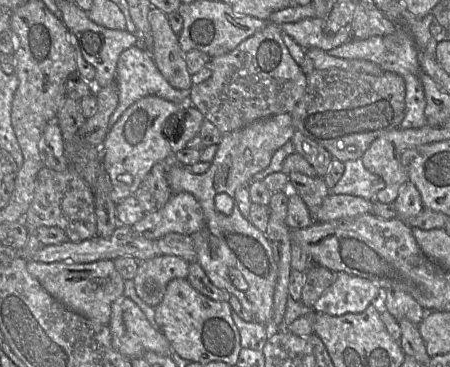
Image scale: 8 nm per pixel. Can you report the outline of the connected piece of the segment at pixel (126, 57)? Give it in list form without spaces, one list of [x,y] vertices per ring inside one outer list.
[[[141,44],[126,47],[118,60],[116,83],[119,89],[118,105],[109,120],[109,130],[121,115],[139,99],[146,96],[158,96],[174,103],[190,101],[190,90],[180,90],[172,87],[157,68],[152,56]]]

